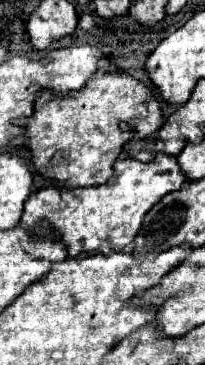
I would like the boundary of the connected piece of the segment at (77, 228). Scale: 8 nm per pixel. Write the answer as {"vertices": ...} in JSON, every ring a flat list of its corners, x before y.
{"vertices":[[158,154,148,164,142,164,128,156,118,158,114,162,114,176,102,186,72,188,72,190,64,186,50,186,30,194,24,204,24,214,20,224,24,228,30,228,30,236,34,236,46,218,52,232,62,242,66,242,68,258,74,258,82,252,94,252,104,242,108,242,114,250,124,250,128,244,132,244,146,212,158,200,162,200,162,196,178,190,184,182,186,176,180,170,176,158,170,158,166,154,162,156]]}

